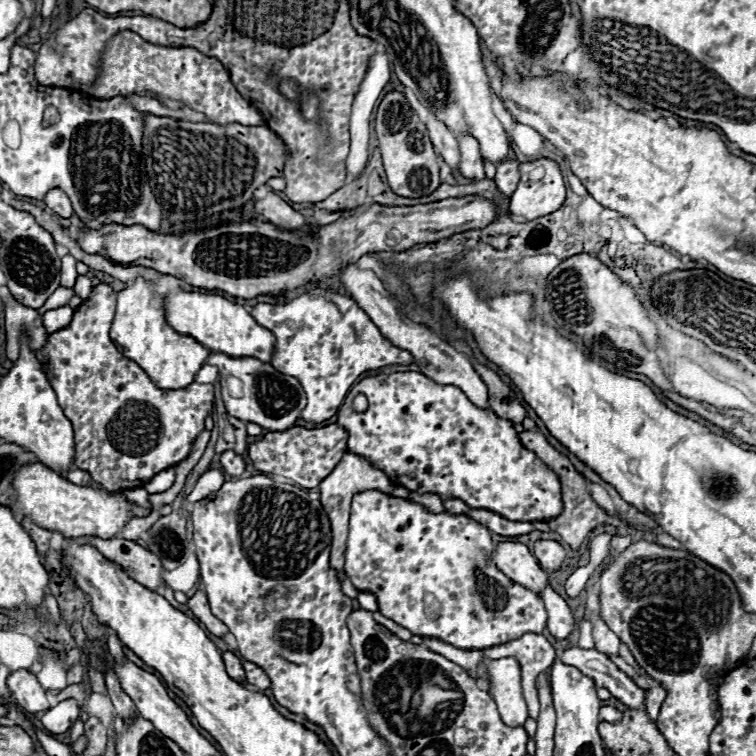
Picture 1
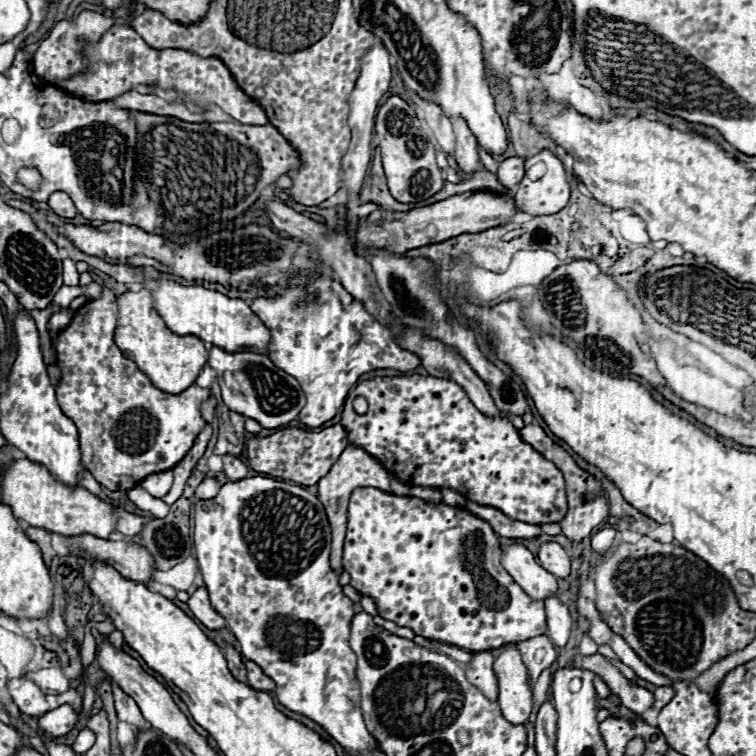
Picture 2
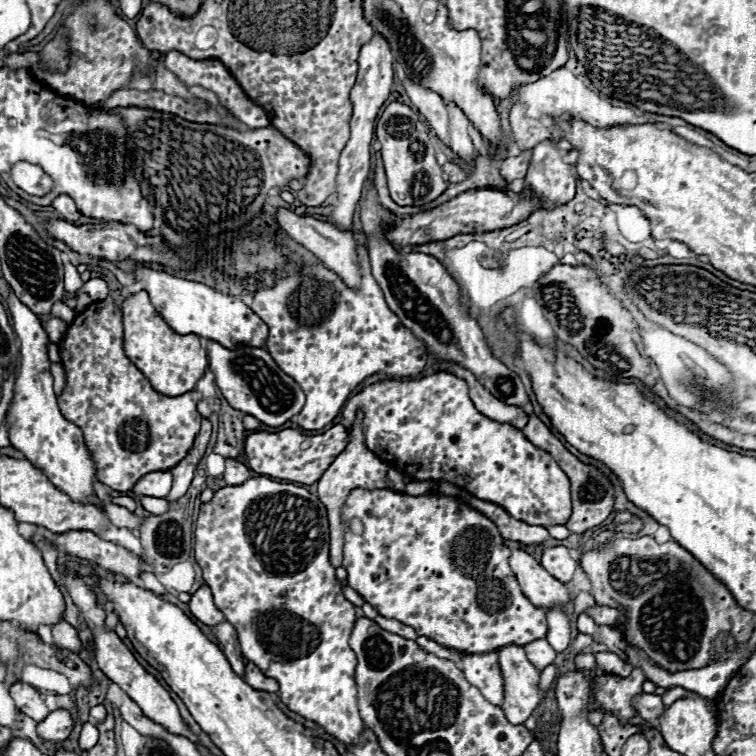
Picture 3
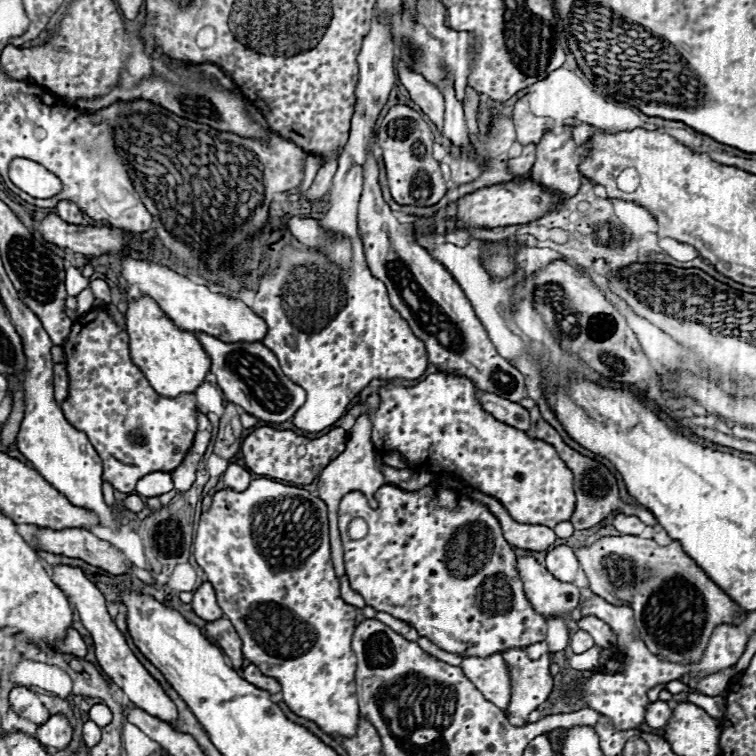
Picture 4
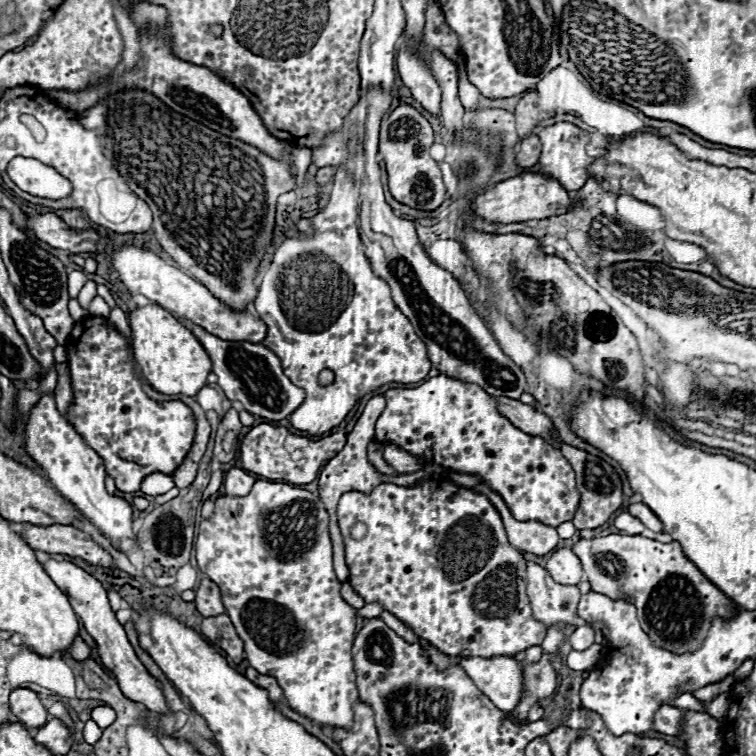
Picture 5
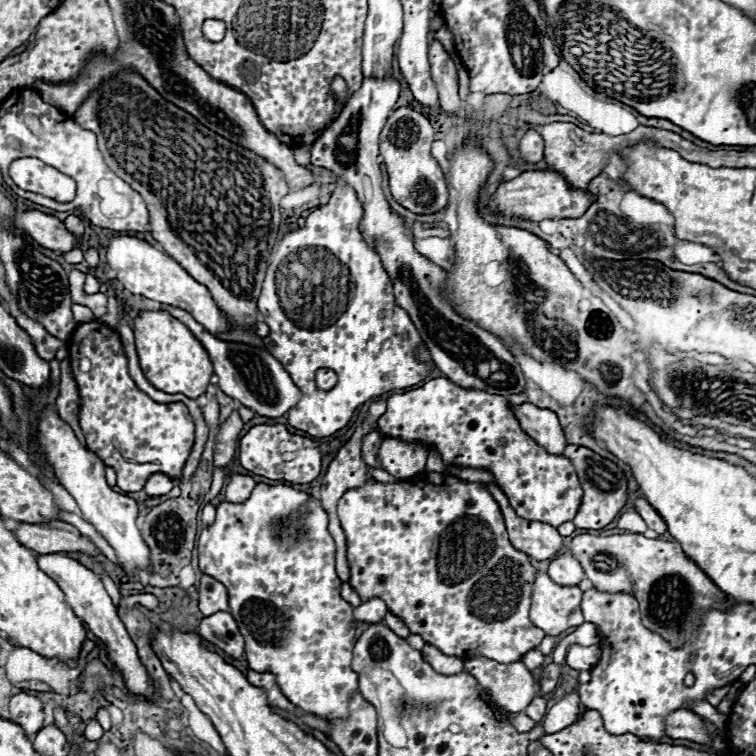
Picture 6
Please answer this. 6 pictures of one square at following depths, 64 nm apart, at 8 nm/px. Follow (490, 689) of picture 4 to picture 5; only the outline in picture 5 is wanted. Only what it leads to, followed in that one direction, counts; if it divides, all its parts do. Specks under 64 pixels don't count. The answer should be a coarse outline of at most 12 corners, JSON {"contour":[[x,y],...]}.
{"contour":[[462,658],[460,666],[500,708],[524,696],[514,658]]}

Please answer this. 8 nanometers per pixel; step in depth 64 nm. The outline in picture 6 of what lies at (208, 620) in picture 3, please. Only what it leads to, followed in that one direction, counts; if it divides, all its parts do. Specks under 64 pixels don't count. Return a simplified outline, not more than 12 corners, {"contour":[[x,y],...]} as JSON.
{"contour":[[202,576],[200,612],[212,616],[230,610],[226,586]]}

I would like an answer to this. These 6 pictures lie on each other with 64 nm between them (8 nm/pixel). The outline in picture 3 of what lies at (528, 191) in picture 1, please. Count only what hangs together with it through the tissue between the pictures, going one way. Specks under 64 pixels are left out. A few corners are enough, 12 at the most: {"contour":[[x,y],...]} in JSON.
{"contour":[[558,140],[532,152],[524,188],[542,208],[570,202],[576,194],[576,166],[562,158]]}

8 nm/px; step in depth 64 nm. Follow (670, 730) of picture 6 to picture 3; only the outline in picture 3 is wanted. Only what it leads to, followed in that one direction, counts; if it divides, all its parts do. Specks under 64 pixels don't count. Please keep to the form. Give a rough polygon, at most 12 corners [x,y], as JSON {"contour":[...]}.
{"contour":[[640,694],[634,706],[644,720],[658,720],[666,710],[656,694]]}

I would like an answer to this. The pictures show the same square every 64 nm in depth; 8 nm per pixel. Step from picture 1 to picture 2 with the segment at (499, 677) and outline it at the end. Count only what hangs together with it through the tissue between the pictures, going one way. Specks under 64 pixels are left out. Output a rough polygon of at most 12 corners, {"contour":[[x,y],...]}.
{"contour":[[518,648],[494,662],[498,704],[512,724],[528,722],[532,690]]}

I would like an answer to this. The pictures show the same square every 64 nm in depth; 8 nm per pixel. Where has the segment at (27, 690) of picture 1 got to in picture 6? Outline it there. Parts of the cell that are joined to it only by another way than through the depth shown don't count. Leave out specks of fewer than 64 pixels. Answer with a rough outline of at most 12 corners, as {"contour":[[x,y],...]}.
{"contour":[[12,696],[12,722],[26,736],[42,728],[44,712],[36,696]]}

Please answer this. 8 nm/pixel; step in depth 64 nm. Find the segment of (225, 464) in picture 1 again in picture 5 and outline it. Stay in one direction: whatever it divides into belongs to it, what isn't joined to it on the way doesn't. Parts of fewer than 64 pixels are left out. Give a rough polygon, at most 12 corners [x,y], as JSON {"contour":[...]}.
{"contour":[[240,468],[224,476],[228,496],[246,496],[254,478]]}

